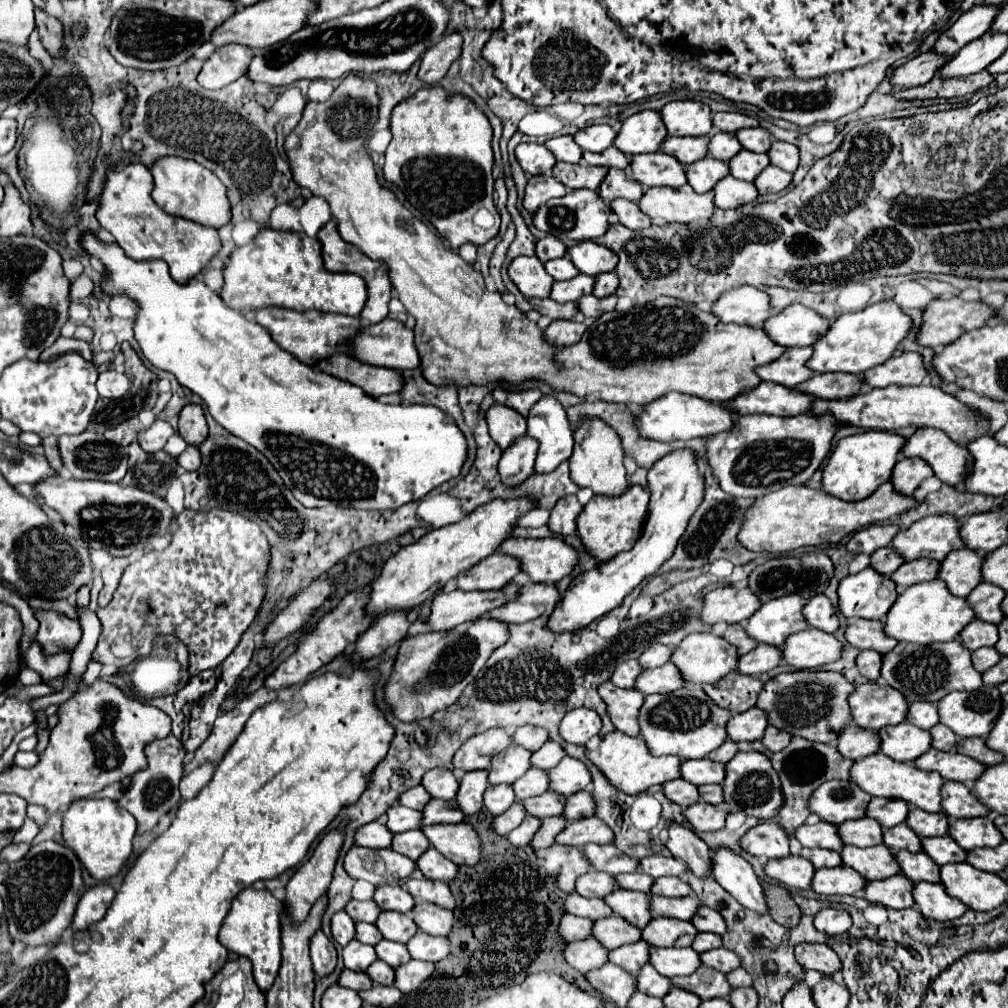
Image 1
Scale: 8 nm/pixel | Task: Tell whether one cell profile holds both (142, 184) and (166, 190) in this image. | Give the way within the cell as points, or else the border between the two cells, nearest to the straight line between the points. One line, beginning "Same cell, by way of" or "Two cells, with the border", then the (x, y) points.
Two cells, with the border (149, 167), (153, 178), (151, 197), (162, 210), (165, 210), (168, 214), (181, 216), (182, 218), (199, 222), (201, 225), (217, 229)

